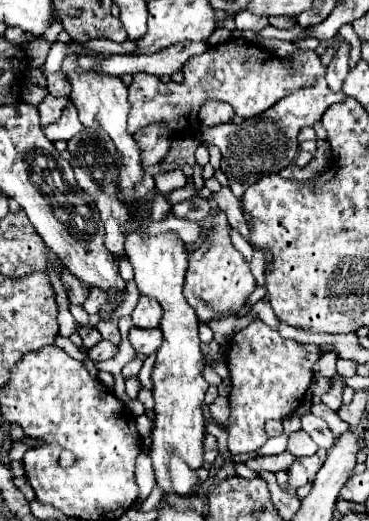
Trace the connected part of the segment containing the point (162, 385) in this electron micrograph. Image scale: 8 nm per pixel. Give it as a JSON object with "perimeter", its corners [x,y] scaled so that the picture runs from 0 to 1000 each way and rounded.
{"perimeter":[[[352,445],[341,449],[341,488],[363,514],[374,557],[396,568],[423,572],[444,591],[434,614],[444,656],[423,676],[423,702],[412,714],[423,821],[407,879],[423,898],[423,921],[455,948],[466,944],[461,914],[450,902],[461,871],[477,868],[499,887],[509,887],[509,894],[547,894],[547,841],[558,833],[547,772],[564,749],[564,733],[547,722],[553,679],[542,672],[537,653],[537,610],[493,564],[499,522],[509,514],[509,480],[493,464],[482,464],[482,457],[472,457],[472,449],[434,449],[396,457],[385,449]]]}

